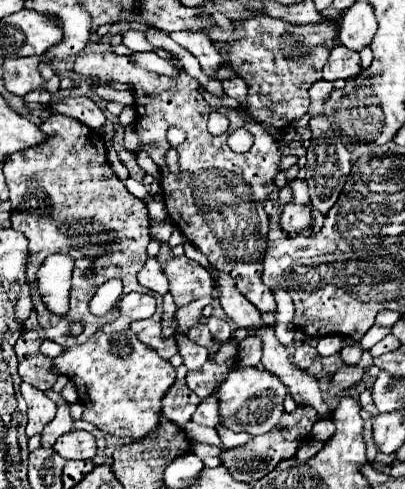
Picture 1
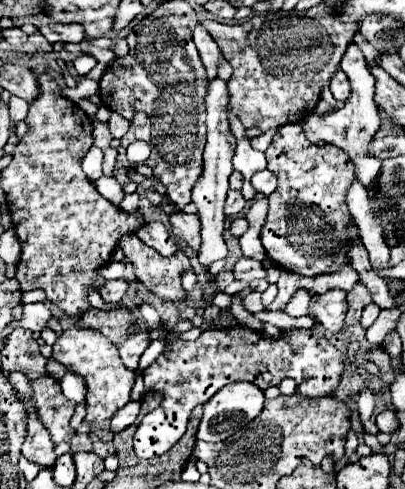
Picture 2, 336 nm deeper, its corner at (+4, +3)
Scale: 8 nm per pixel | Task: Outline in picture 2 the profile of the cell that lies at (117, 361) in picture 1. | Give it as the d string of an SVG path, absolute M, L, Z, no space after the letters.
M72 324L68 330L64 330L54 346L52 346L52 358L64 364L70 372L80 374L86 380L88 394L86 394L86 418L84 422L88 426L98 424L104 426L110 422L112 414L126 406L130 402L130 390L134 386L134 372L128 372L126 366L120 360L116 344L112 344L108 338L104 338L98 330L84 328L80 324Z

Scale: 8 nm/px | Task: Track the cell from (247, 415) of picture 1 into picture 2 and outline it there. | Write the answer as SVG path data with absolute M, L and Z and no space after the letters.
M234 382L224 386L224 390L218 390L214 398L210 398L204 404L204 416L200 420L200 428L196 438L204 442L222 442L228 436L232 436L236 430L246 426L250 420L254 420L264 404L264 394L258 386L252 386L250 382Z

